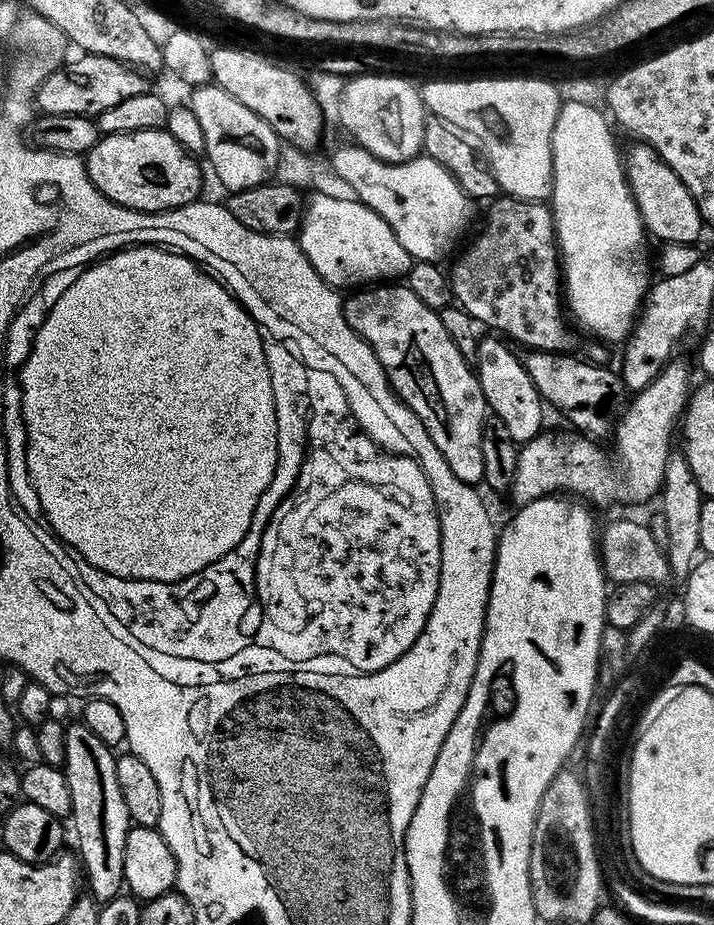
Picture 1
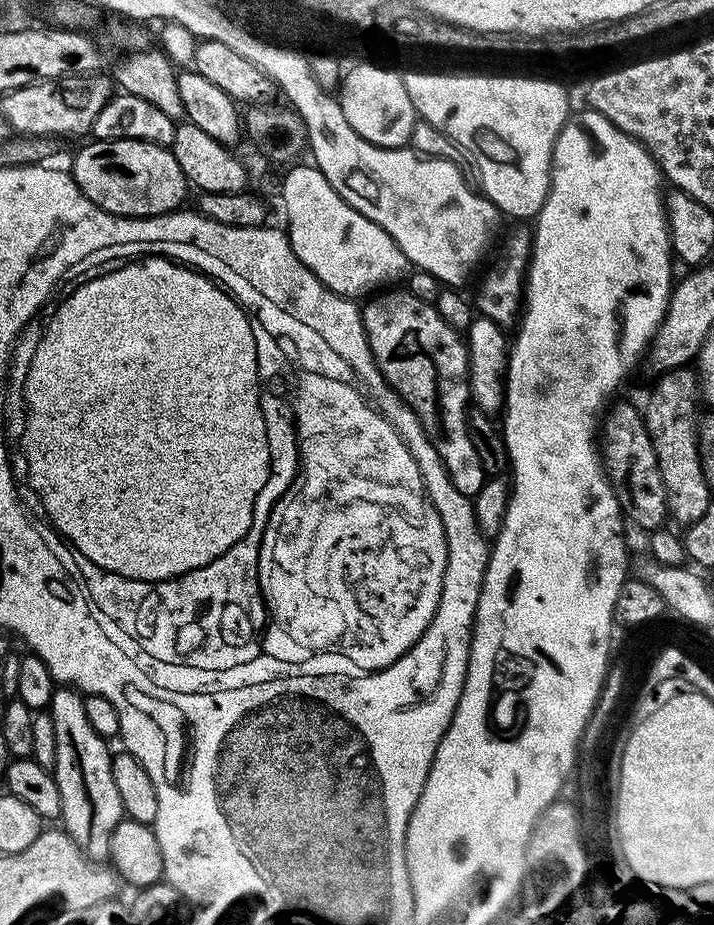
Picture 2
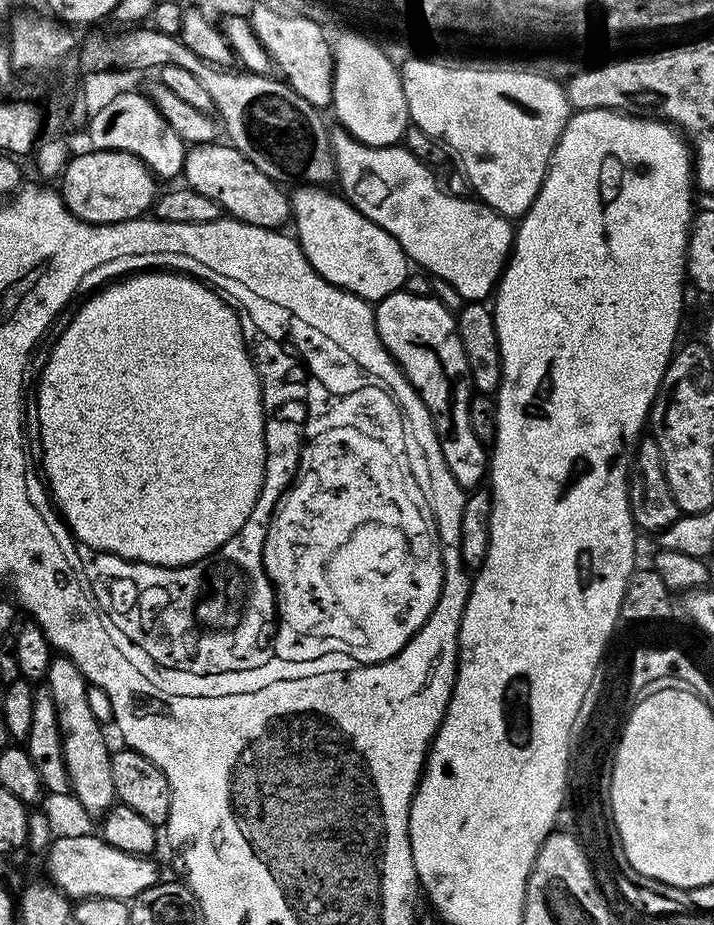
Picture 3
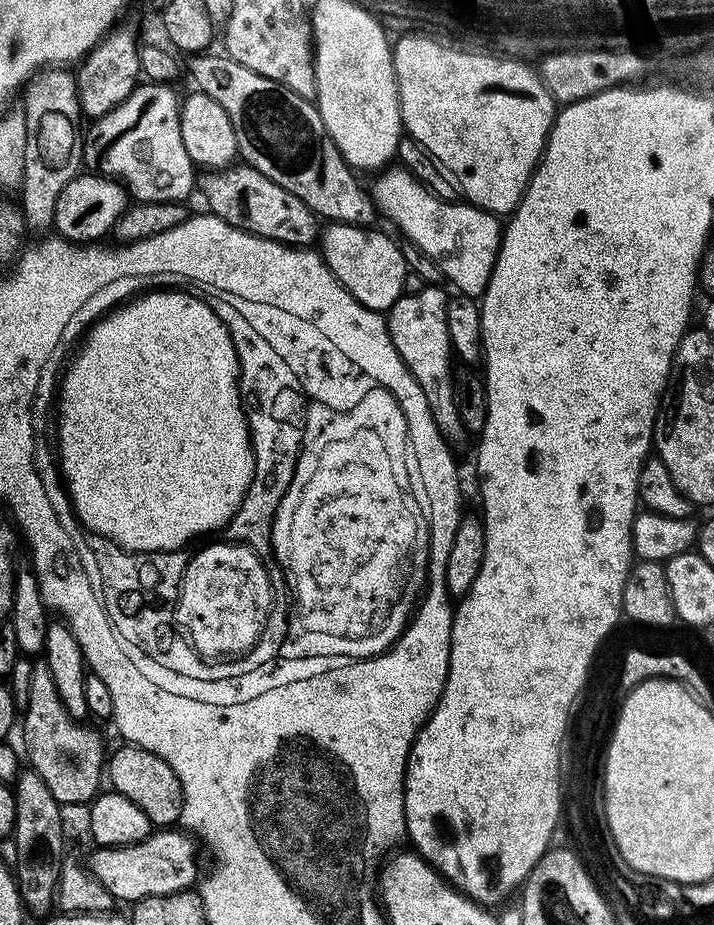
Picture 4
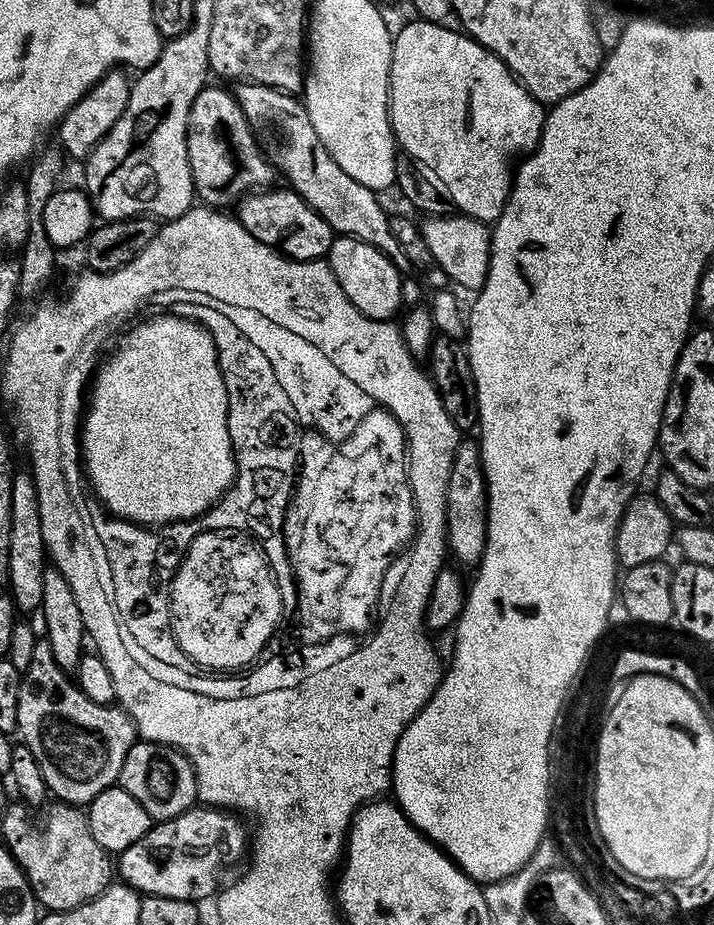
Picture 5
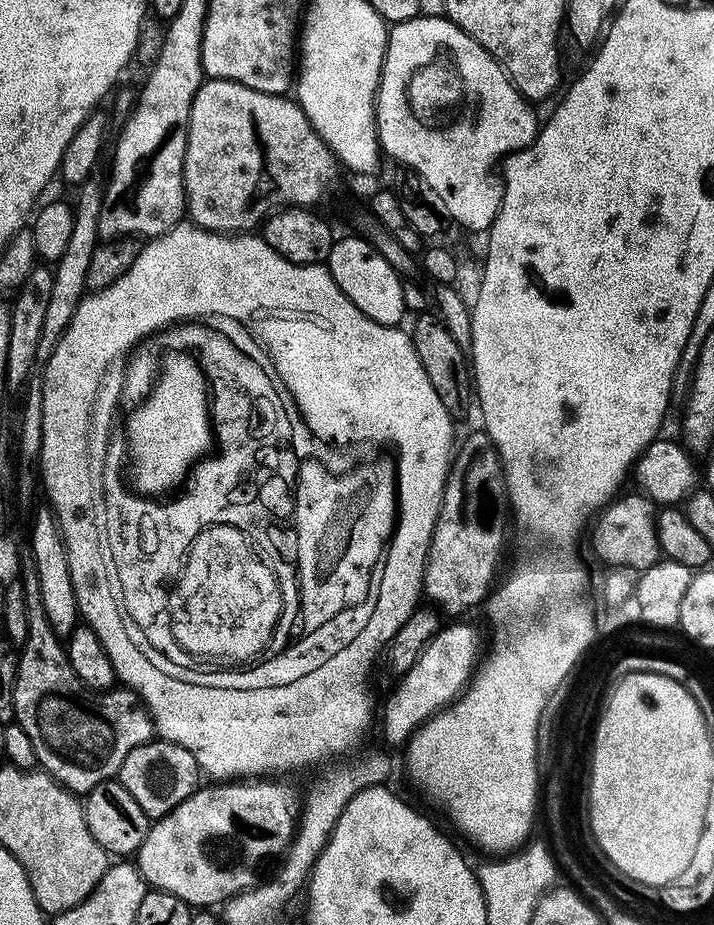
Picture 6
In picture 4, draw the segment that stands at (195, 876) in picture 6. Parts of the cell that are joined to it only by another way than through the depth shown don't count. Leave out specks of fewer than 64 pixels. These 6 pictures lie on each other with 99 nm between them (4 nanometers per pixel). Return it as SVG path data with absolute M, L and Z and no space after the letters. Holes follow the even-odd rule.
M156 830L140 844L125 848L97 847L92 856L92 875L110 890L117 901L135 902L147 896L161 896L171 892L187 892L197 883L196 848L198 844L187 831ZM193 883L193 884L192 884Z

